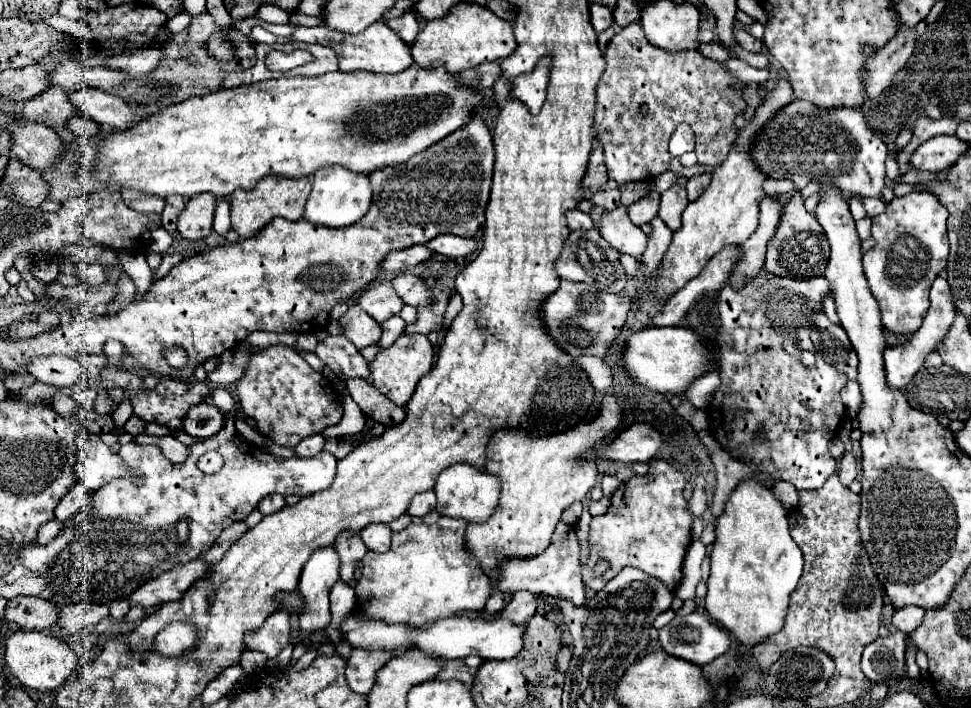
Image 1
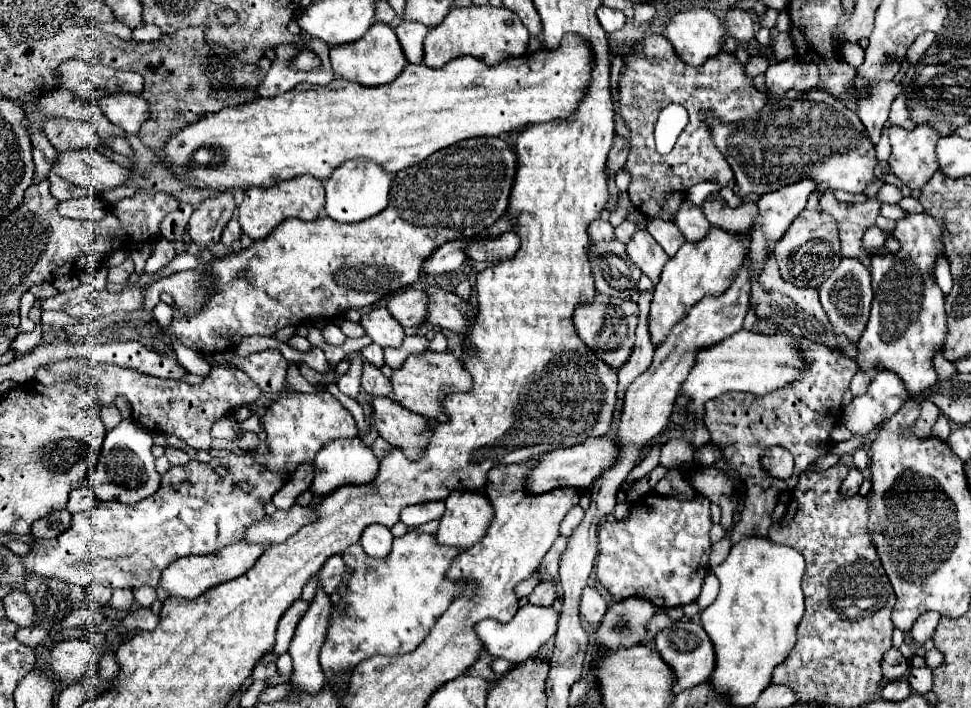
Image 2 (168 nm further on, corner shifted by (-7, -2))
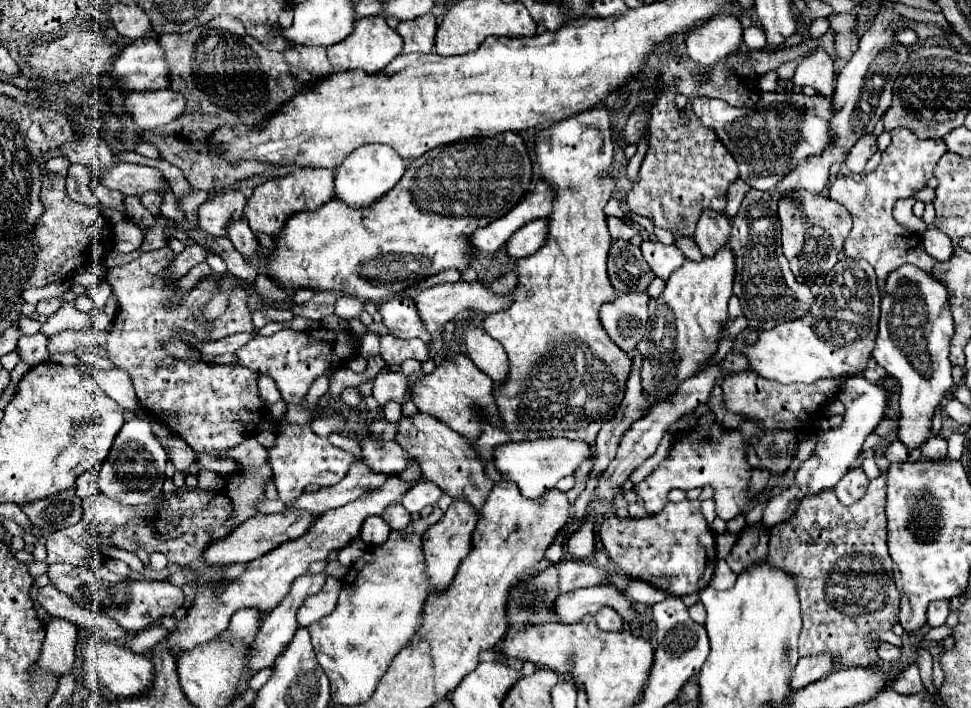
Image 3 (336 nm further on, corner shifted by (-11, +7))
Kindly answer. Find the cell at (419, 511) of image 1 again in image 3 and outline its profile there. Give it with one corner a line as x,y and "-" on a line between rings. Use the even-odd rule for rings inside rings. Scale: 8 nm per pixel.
419,480
407,490
401,504
407,508
407,512
415,514
415,512
421,512
425,506
435,506
441,496
443,496
443,492
437,484
433,484
429,480

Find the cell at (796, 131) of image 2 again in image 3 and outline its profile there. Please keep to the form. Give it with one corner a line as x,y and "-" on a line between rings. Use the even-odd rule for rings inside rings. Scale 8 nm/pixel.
763,92
757,106
733,108
723,100
697,98
693,100
697,118
713,128
725,148
739,164
741,180
751,188
771,192
799,160
823,152
827,144
827,120
831,120
831,100
823,96
805,96
797,92

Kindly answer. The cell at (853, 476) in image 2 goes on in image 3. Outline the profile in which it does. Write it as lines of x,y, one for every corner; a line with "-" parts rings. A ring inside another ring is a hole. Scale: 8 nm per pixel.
855,468
855,470
847,472
847,476
843,476
843,480
839,480
839,484
835,486
835,494
841,504
851,506
867,492
867,486
869,486
869,480
867,480
865,472
861,468

